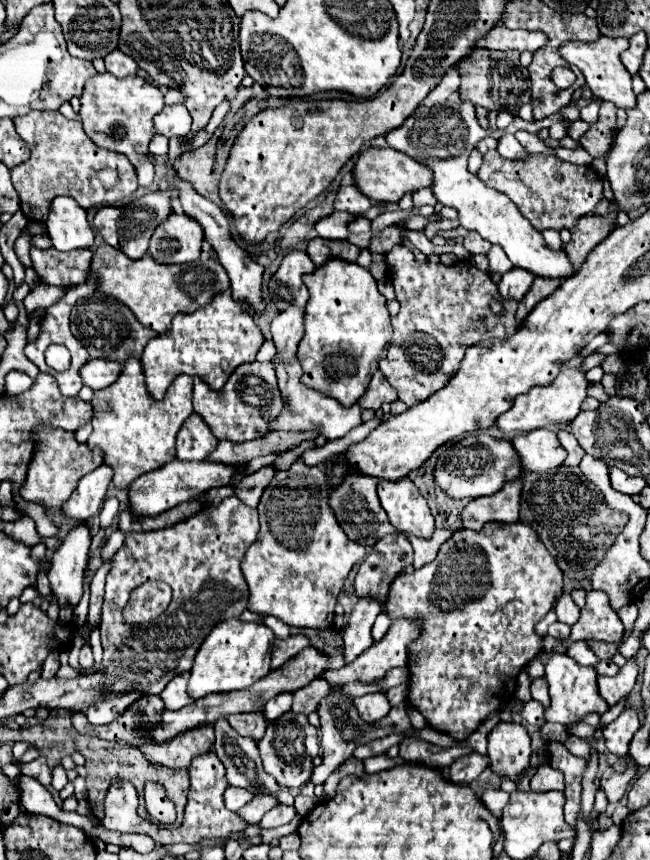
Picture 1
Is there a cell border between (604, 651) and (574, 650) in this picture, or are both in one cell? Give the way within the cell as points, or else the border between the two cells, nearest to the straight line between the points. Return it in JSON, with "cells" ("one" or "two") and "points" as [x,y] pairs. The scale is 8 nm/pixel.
{"cells":"two","points":[[587,641],[588,648],[592,650],[592,652],[594,652],[594,654],[598,657],[599,661]]}

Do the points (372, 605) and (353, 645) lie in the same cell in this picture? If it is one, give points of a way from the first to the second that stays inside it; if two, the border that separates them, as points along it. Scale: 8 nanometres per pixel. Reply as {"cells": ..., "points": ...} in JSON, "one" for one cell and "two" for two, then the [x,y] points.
{"cells":"one","points":[[363,628]]}

